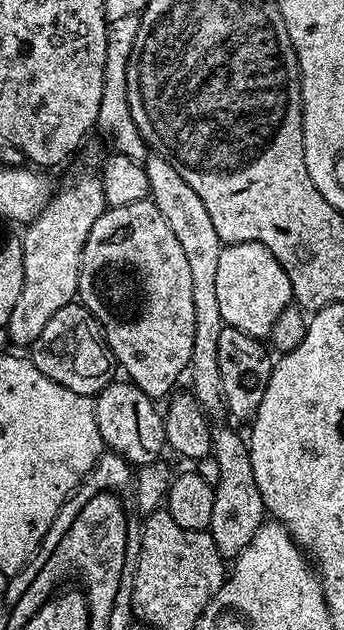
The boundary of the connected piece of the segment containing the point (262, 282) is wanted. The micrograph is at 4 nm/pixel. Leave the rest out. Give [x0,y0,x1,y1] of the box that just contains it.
[216,241,294,338]

